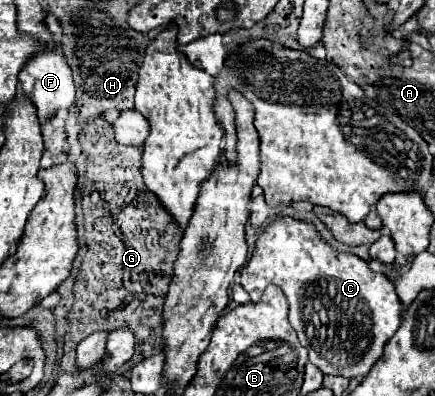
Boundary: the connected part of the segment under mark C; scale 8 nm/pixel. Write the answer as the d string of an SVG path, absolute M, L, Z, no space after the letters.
M291 216L265 228L249 264L241 270L241 286L249 292L251 302L261 300L267 284L279 286L287 296L289 322L301 346L307 348L309 362L323 374L365 376L401 324L401 302L389 278L373 272L359 256L329 246L311 222Z

